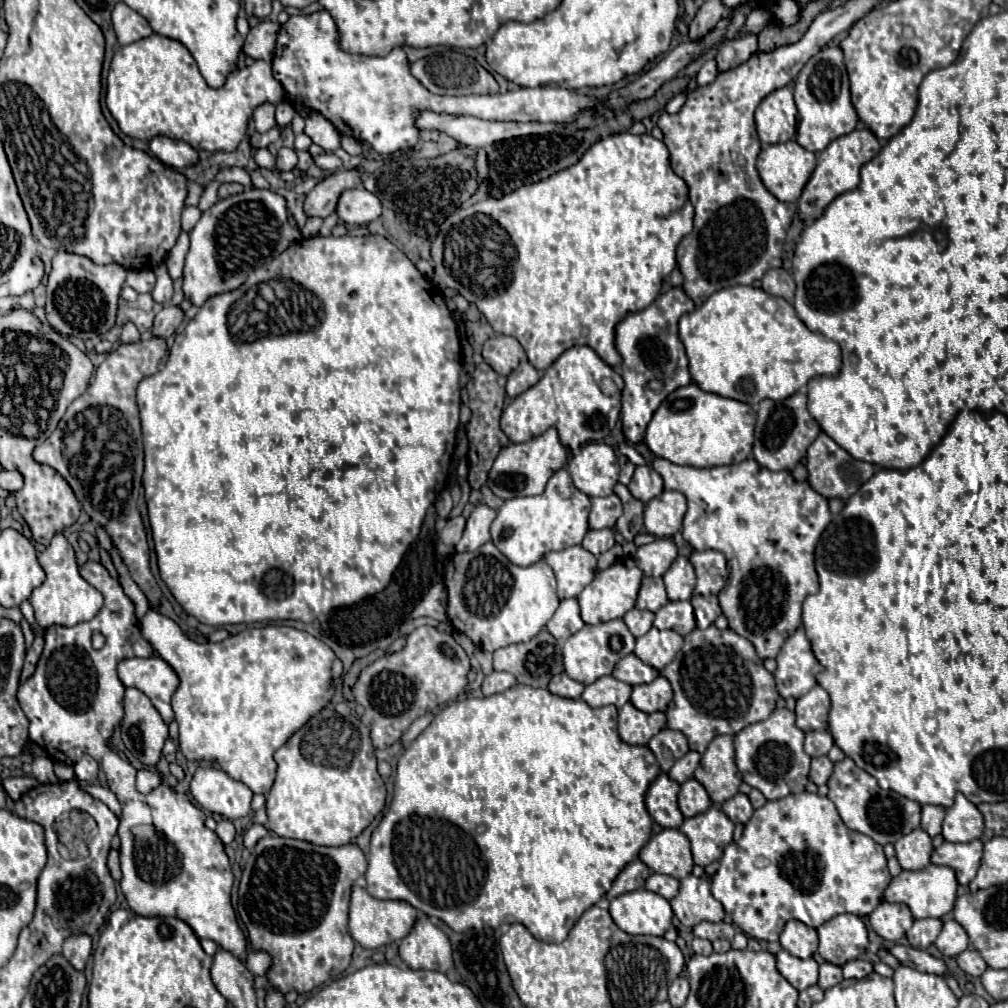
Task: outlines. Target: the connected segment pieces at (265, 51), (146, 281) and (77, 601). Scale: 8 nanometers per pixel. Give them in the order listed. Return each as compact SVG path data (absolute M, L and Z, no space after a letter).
M260 22L258 26L250 28L244 52L254 60L272 60L278 30L280 30L278 22Z
M128 270L126 284L136 292L150 292L154 288L154 272L152 270Z
M62 534L54 536L52 542L48 544L48 548L42 554L38 554L38 562L46 572L46 580L42 586L34 588L34 592L30 596L30 604L34 608L36 622L42 628L48 628L54 624L74 626L74 624L92 620L100 612L100 608L104 606L104 596L80 576L74 548Z

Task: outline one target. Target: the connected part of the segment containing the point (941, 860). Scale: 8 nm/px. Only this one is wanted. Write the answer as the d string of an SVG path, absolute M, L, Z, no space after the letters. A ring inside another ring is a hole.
M972 840L964 844L944 842L932 852L932 862L940 866L950 866L956 872L960 884L968 884L978 870L982 858L982 840Z

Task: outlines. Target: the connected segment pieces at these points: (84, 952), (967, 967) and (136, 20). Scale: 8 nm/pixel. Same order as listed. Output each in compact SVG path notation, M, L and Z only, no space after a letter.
M70 936L70 940L66 940L64 944L62 956L70 962L74 970L82 970L90 958L90 952L92 952L90 936Z
M974 948L964 950L962 954L958 954L956 956L956 962L970 976L982 976L982 972L988 968L988 964L984 962L984 958Z
M118 2L112 12L112 26L118 36L120 46L132 44L136 40L152 36L152 28L144 16L140 16L136 10L126 6L124 2Z

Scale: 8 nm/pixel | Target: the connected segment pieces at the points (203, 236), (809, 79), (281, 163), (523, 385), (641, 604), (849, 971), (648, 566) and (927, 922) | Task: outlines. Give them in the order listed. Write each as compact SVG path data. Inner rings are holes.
M244 190L238 196L218 200L190 230L190 248L184 262L184 298L202 306L210 296L238 288L258 266L270 262L302 236L288 224L286 202L270 190Z
M838 46L822 48L806 62L794 84L794 100L798 106L796 142L810 152L820 152L832 140L850 134L858 126L858 116L850 102L850 84L844 66L844 54Z
M280 148L278 156L276 156L276 168L278 170L292 170L298 162L298 156L296 156L296 150L292 148Z
M522 360L520 366L508 376L506 392L510 398L514 398L514 396L522 394L526 388L534 386L538 380L540 380L540 372L528 360Z
M644 578L640 592L638 592L636 608L656 612L666 602L668 602L668 596L666 596L666 588L664 588L662 578Z
M850 960L842 966L842 972L844 972L844 978L850 980L850 978L864 978L872 972L872 964L866 962L866 960Z
M656 538L636 550L634 562L646 576L662 576L678 556L678 548L670 538Z
M924 918L924 920L914 920L912 928L906 932L906 938L912 948L928 948L936 936L942 930L942 920L938 918Z

